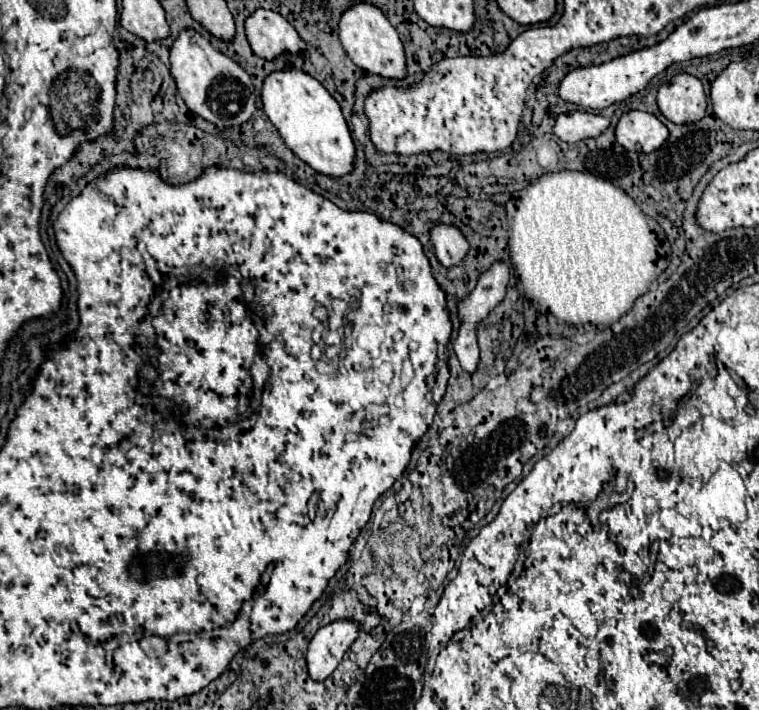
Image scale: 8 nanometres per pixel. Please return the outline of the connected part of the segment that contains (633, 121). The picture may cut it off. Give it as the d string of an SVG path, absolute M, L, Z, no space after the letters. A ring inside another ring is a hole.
M624 112L616 124L616 140L634 152L654 152L668 138L668 128L650 112Z

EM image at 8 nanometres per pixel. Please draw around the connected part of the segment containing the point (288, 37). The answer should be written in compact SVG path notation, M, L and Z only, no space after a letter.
M256 8L246 18L244 30L252 50L266 60L274 60L282 52L298 54L304 50L302 38L296 30L292 30L292 24L280 12Z

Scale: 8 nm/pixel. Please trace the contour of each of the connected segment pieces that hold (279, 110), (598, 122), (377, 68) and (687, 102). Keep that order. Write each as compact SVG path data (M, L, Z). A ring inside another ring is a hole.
M294 66L270 72L262 86L262 104L268 120L278 128L286 146L316 172L344 176L352 170L354 142L342 110L328 90L308 72Z
M574 110L560 114L554 124L554 134L564 142L578 142L584 138L596 138L610 126L610 120L602 114L588 110Z
M354 2L350 8L346 8L340 16L338 36L340 36L344 50L352 58L352 62L356 66L360 66L362 70L374 72L374 74L380 74L386 78L404 78L406 60L404 60L402 42L398 38L396 28L388 22L388 18L384 16L384 12L378 6L368 4L368 2Z
M676 74L670 84L660 86L658 108L674 124L698 122L706 114L702 82L690 74Z

